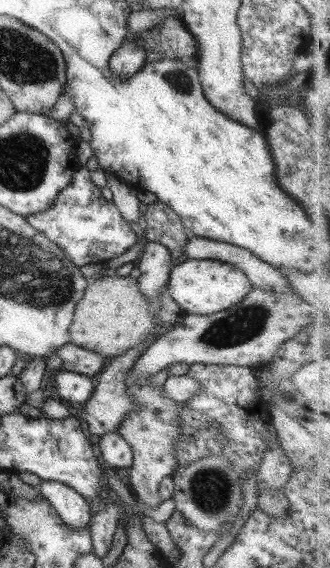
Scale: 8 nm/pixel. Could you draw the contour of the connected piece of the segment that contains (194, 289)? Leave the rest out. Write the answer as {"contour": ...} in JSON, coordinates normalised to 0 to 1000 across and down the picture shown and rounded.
{"contour":[[[570,458],[524,470],[506,512],[564,553],[630,556],[682,548],[733,530],[767,509],[736,477],[642,458]]]}

